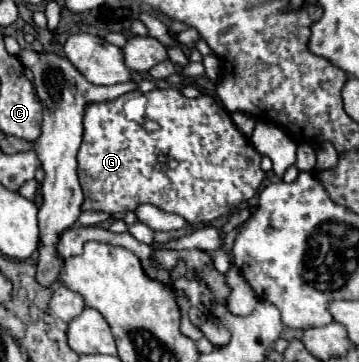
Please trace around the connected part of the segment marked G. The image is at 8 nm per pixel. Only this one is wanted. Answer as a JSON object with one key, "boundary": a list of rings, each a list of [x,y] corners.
{"boundary":[[[177,88],[153,90],[145,96],[145,116],[159,124],[157,132],[147,132],[141,124],[125,118],[125,96],[87,106],[83,118],[83,142],[77,154],[77,174],[85,194],[83,210],[101,210],[113,214],[115,218],[121,218],[123,214],[135,210],[141,202],[153,204],[165,212],[179,214],[189,224],[197,226],[231,214],[231,208],[251,200],[257,194],[265,178],[265,172],[259,168],[261,156],[259,152],[255,152],[255,148],[251,148],[251,142],[235,128],[229,112],[213,96],[205,94],[191,100],[185,98]]]}

